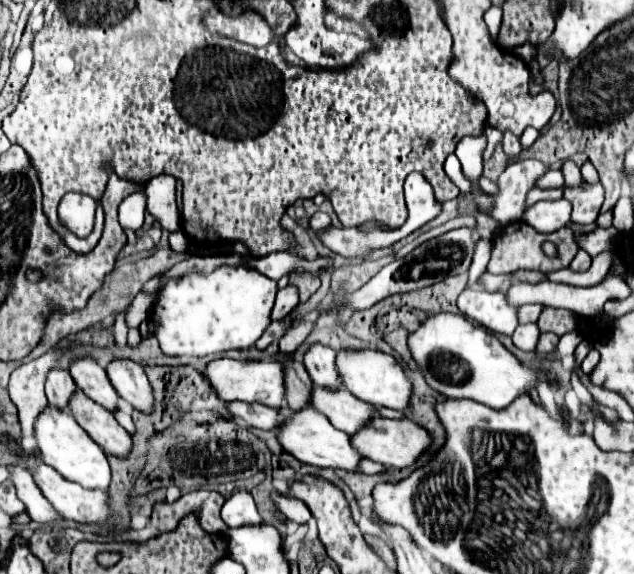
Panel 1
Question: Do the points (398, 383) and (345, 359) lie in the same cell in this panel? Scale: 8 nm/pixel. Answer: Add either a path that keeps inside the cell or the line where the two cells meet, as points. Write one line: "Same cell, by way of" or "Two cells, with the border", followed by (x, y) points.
Same cell, by way of (372, 374)

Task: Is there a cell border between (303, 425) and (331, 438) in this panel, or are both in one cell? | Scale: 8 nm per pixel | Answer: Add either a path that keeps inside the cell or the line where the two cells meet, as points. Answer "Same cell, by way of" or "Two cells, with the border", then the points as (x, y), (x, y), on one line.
Same cell, by way of (328, 435)

